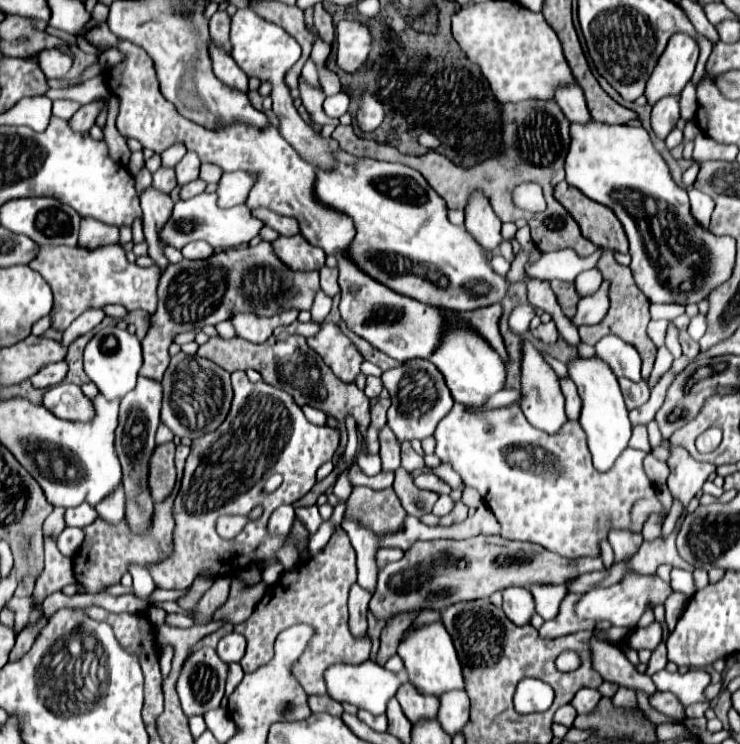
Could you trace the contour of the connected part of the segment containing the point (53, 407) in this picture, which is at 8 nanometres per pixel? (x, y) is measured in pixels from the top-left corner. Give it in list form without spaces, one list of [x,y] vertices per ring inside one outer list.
[[[65,382],[45,392],[43,406],[63,420],[91,422],[91,418],[95,416],[91,400],[81,392],[81,388]]]

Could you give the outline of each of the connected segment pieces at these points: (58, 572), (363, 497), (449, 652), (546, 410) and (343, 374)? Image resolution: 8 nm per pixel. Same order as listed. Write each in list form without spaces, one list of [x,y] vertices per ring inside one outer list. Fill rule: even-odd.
[[[53,540],[45,542],[45,568],[41,572],[41,576],[37,578],[33,596],[37,600],[43,600],[47,594],[67,586],[67,584],[75,584],[75,574],[71,570],[71,558],[63,556]]]
[[[355,486],[347,504],[347,514],[359,518],[367,528],[375,530],[377,534],[383,534],[387,530],[399,530],[405,518],[405,510],[399,498],[395,498],[393,488],[375,492],[371,488]]]
[[[441,622],[423,626],[413,630],[407,640],[403,640],[399,644],[399,652],[397,652],[405,664],[409,682],[413,686],[417,686],[417,690],[421,694],[431,694],[431,696],[441,696],[449,690],[465,690],[465,678],[463,678],[463,670],[461,670],[461,662],[457,658],[455,646],[451,642],[451,636],[447,634],[447,630],[441,626]]]
[[[531,342],[523,344],[523,378],[521,378],[521,384],[523,384],[523,396],[525,396],[525,400],[521,404],[521,410],[527,416],[527,420],[535,428],[539,428],[547,434],[557,434],[561,430],[561,426],[567,422],[559,378],[547,362],[539,360],[539,354],[537,354],[537,350]],[[531,370],[535,370],[535,372],[531,372]]]
[[[323,323],[319,334],[307,338],[307,344],[343,382],[355,382],[355,378],[361,374],[361,364],[365,358],[339,326]]]

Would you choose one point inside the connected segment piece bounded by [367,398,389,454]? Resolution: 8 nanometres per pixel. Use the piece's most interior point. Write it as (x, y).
(379, 410)

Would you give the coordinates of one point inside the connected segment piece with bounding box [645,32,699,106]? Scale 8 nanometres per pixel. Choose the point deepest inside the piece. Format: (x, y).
(675, 68)

